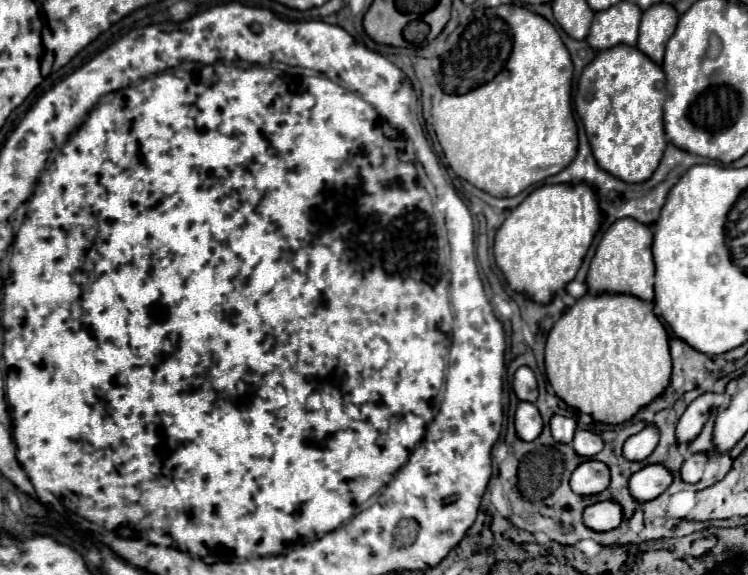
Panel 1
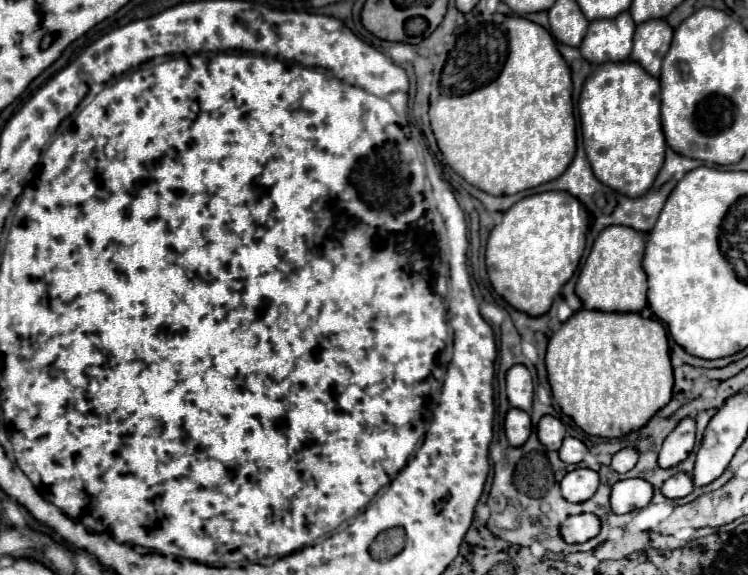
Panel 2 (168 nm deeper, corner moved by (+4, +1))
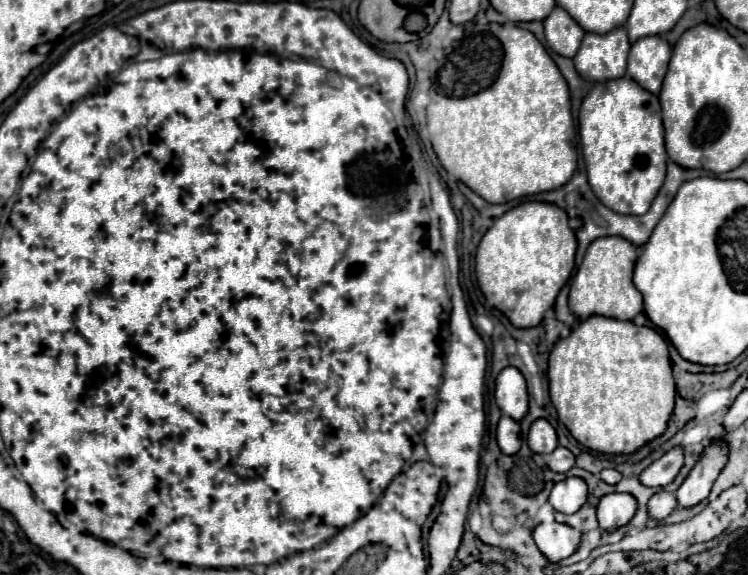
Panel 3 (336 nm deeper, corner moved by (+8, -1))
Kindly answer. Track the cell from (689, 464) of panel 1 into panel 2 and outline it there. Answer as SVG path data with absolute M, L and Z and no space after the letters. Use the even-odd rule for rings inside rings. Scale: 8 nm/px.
M676 473L674 477L668 479L666 485L660 487L660 491L662 491L662 495L664 495L666 499L686 497L686 495L692 493L692 489L694 489L694 487L692 487L692 479L690 479L690 475L686 475L686 473ZM664 489L666 489L668 493L664 493Z

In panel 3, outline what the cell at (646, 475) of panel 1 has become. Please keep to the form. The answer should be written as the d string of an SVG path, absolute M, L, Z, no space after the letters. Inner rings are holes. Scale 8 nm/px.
M608 493L604 495L604 499L600 499L596 511L600 527L606 531L614 531L634 517L636 499L632 499L632 495L628 493Z

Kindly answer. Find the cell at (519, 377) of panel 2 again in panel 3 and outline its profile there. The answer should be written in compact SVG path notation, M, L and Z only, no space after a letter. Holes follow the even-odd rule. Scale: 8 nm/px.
M506 367L496 379L496 403L500 411L516 421L528 413L528 391L524 375L516 367Z

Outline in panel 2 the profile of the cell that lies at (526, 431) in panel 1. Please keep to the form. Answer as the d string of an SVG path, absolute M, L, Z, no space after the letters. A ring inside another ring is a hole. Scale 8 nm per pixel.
M510 409L506 413L506 421L504 421L504 431L508 437L508 443L512 447L520 447L524 445L524 441L528 439L530 431L532 431L532 423L530 423L530 415L520 411L520 409Z

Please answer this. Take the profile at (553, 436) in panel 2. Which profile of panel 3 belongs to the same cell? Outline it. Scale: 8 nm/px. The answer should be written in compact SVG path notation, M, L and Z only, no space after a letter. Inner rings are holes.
M546 419L534 421L528 433L528 445L536 453L552 453L558 447L554 427Z

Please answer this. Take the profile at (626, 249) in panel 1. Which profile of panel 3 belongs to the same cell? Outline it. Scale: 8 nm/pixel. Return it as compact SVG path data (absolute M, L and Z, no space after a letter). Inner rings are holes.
M618 235L596 239L586 255L582 265L570 283L570 309L576 317L586 319L590 315L628 319L632 321L642 311L642 295L632 283L632 271L638 259L638 249L628 243L628 239L620 239Z

